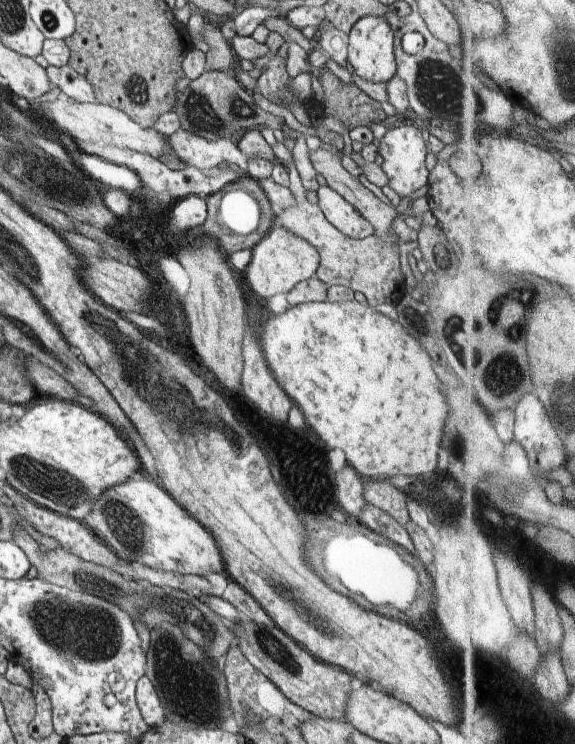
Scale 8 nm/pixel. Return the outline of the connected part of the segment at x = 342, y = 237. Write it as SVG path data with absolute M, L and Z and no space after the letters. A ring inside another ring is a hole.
M294 158L290 164L286 164L290 178L290 192L294 194L296 204L276 209L276 221L288 232L308 240L318 252L320 252L320 266L315 276L318 277L327 287L346 286L350 290L364 294L368 304L378 306L392 303L394 290L403 283L403 274L400 270L400 248L390 243L367 236L363 239L350 238L332 226L324 216L318 204L312 204L306 199L306 188L300 181L300 174L296 170Z

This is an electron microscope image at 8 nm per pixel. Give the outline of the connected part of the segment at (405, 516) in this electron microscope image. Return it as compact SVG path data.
M365 480L363 495L368 504L374 504L380 510L388 512L404 527L408 524L408 520L411 520L406 504L407 496L396 490L389 480Z

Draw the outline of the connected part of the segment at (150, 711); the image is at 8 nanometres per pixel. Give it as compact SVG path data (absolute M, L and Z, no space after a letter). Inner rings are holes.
M145 674L138 680L135 697L138 708L149 728L156 728L166 723L166 712L162 708L162 702L148 675Z

